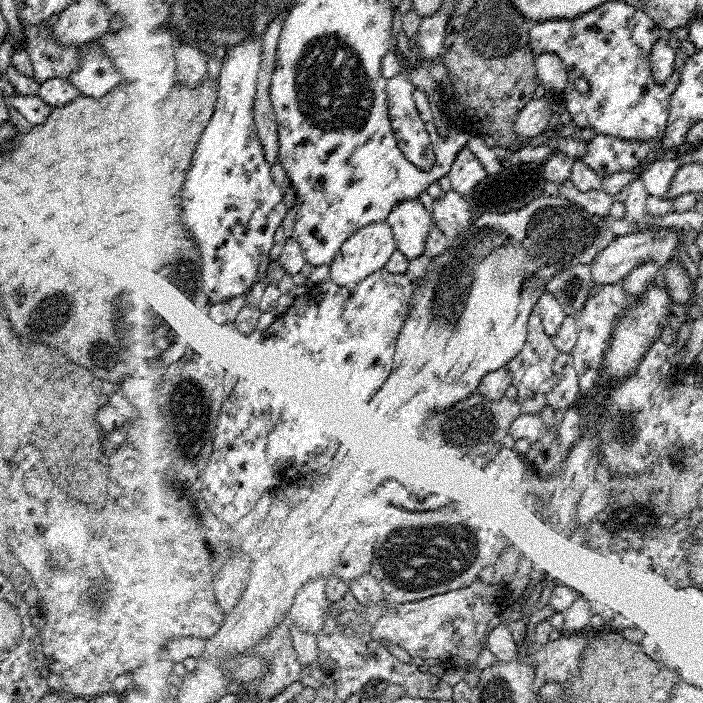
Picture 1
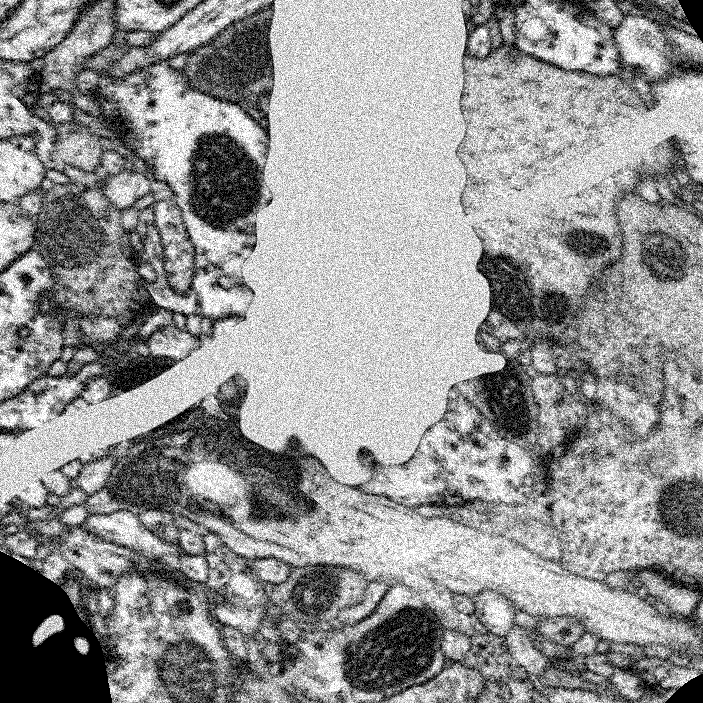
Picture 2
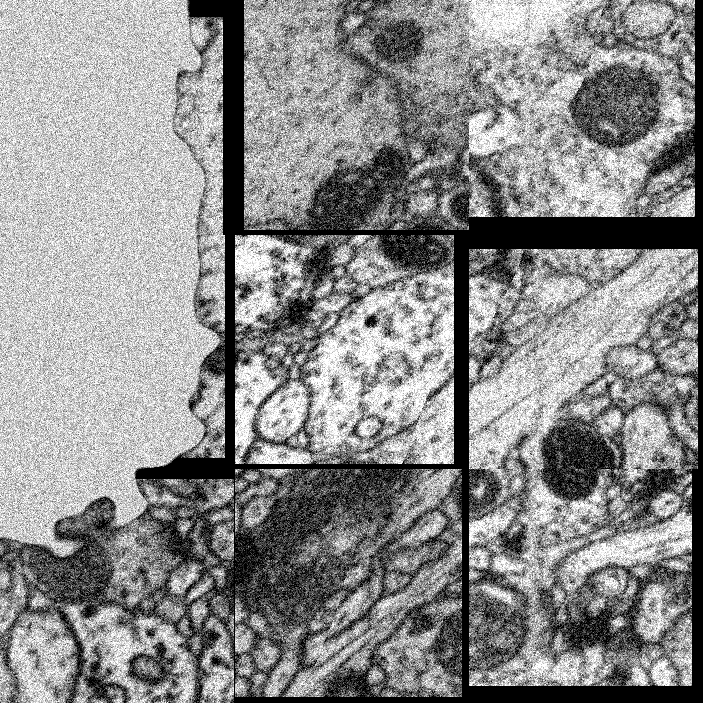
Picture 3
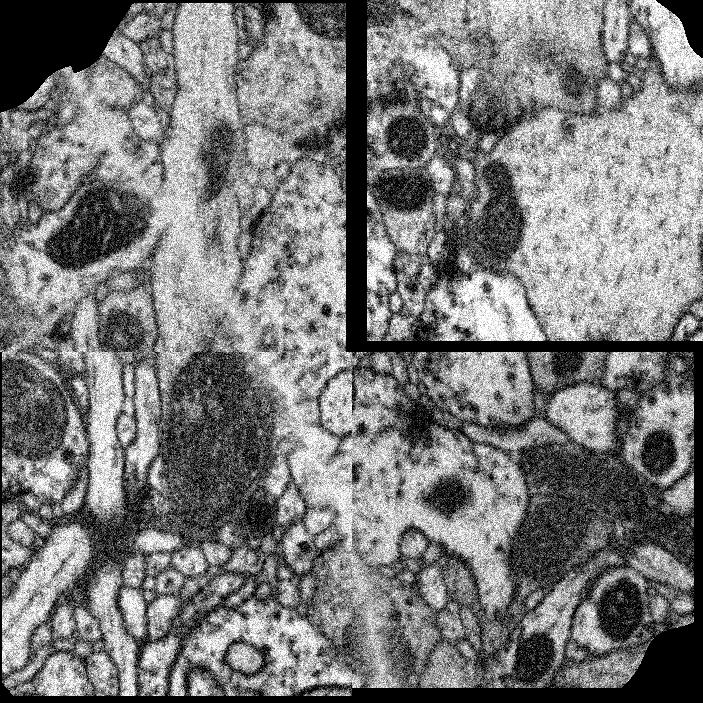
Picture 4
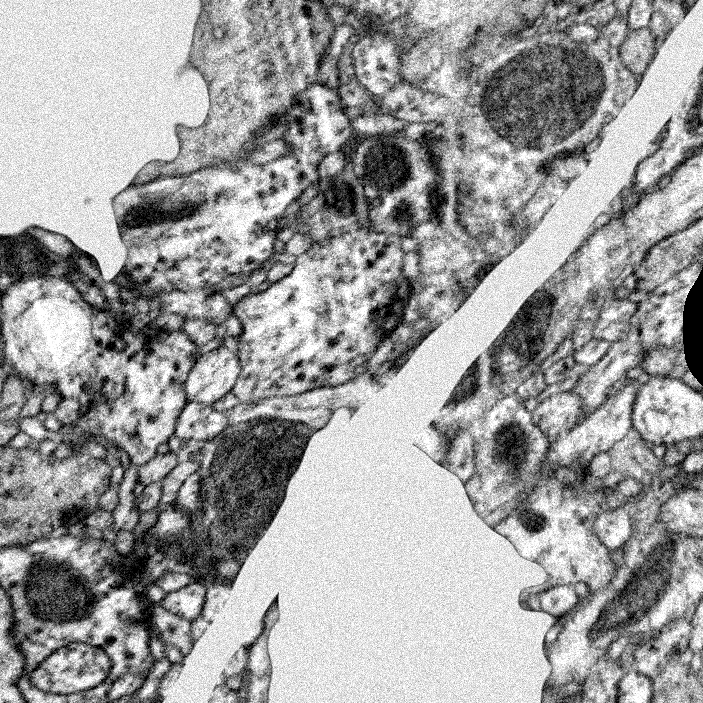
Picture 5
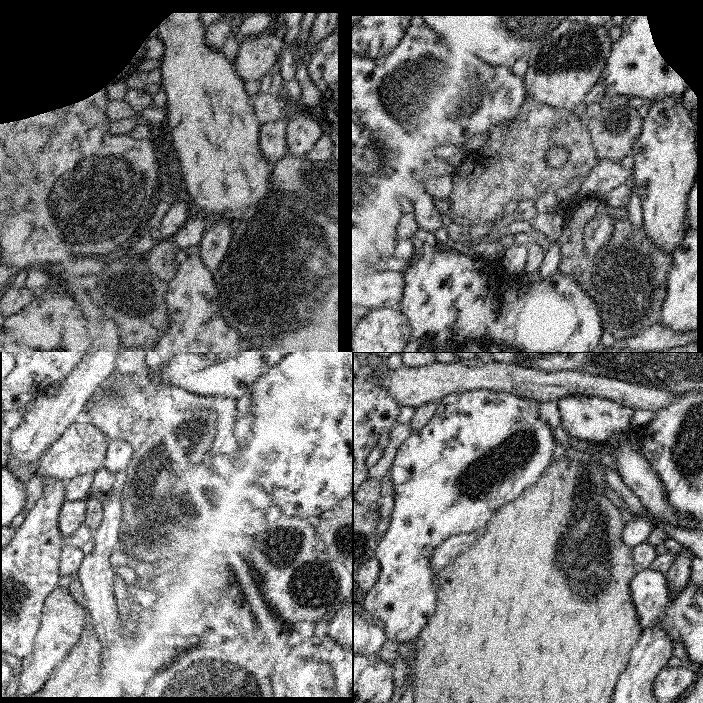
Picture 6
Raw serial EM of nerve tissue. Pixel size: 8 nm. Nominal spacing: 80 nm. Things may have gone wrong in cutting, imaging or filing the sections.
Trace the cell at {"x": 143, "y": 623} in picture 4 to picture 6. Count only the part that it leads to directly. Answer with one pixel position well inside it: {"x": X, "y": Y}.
{"x": 258, "y": 55}

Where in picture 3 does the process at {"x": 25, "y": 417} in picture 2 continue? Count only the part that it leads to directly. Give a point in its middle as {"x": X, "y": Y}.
{"x": 220, "y": 685}

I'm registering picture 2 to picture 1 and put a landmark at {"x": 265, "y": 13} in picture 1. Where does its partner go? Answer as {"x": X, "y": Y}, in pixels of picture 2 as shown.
{"x": 232, "y": 74}

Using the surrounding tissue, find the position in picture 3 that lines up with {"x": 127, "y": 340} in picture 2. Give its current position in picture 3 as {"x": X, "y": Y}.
{"x": 202, "y": 573}

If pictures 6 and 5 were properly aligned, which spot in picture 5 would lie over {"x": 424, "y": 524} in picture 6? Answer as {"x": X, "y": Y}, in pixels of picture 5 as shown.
{"x": 267, "y": 185}

